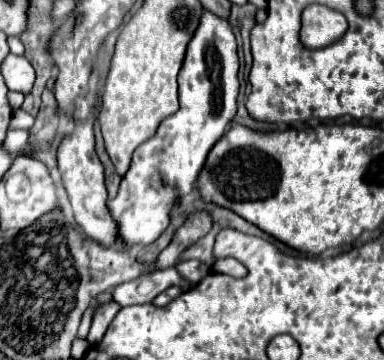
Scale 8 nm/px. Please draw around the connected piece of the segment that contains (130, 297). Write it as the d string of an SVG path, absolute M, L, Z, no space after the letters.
M175 267L164 270L157 270L152 273L141 275L132 280L116 286L112 292L114 300L120 306L132 306L132 304L146 304L152 302L161 293L163 286L186 285L186 281L181 278Z

